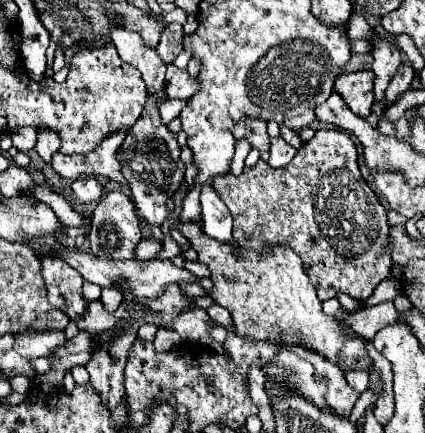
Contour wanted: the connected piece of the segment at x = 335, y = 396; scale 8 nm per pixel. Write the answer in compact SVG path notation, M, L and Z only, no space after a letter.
M293 347L293 351L297 351L303 359L311 361L317 375L327 377L329 391L325 393L325 399L327 399L329 409L339 417L349 417L355 401L359 399L359 393L347 385L347 381L345 381L343 373L339 371L339 367L329 363L327 359L321 359L319 355L313 355L311 351L305 351L305 349L299 349L299 347Z

